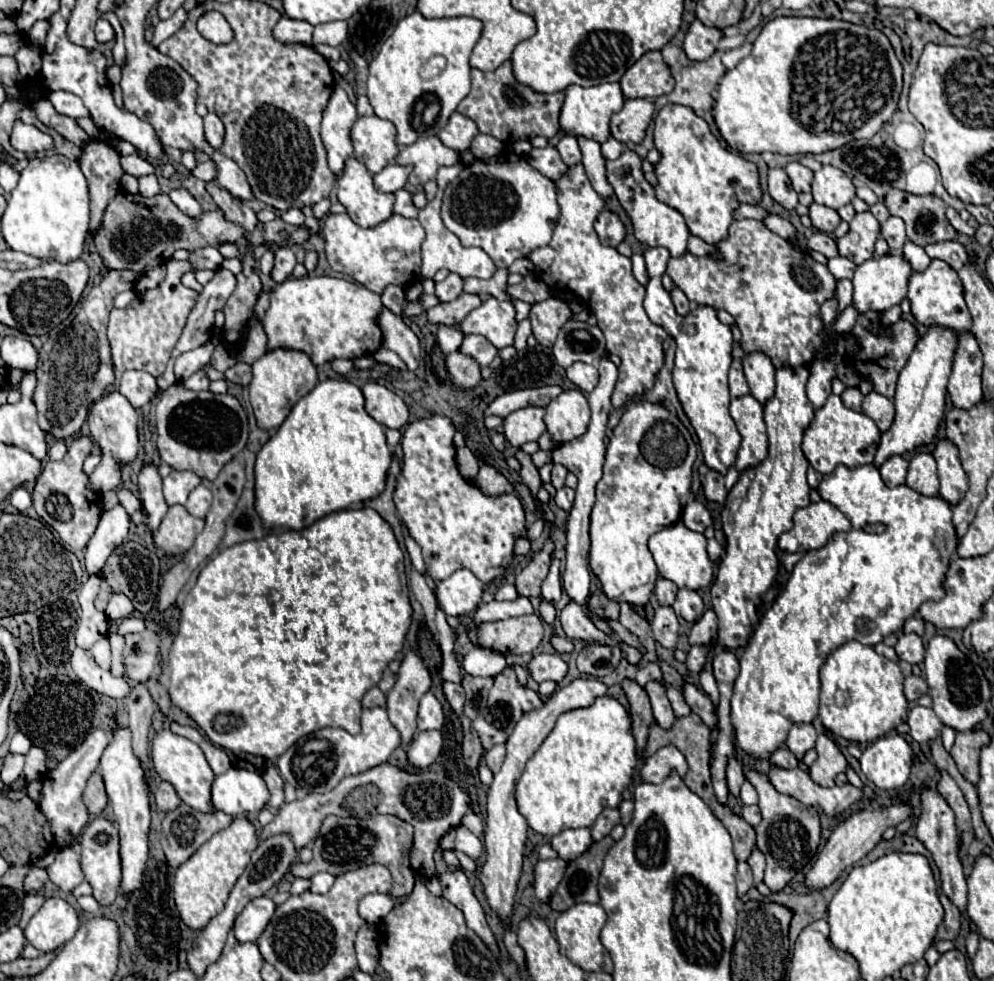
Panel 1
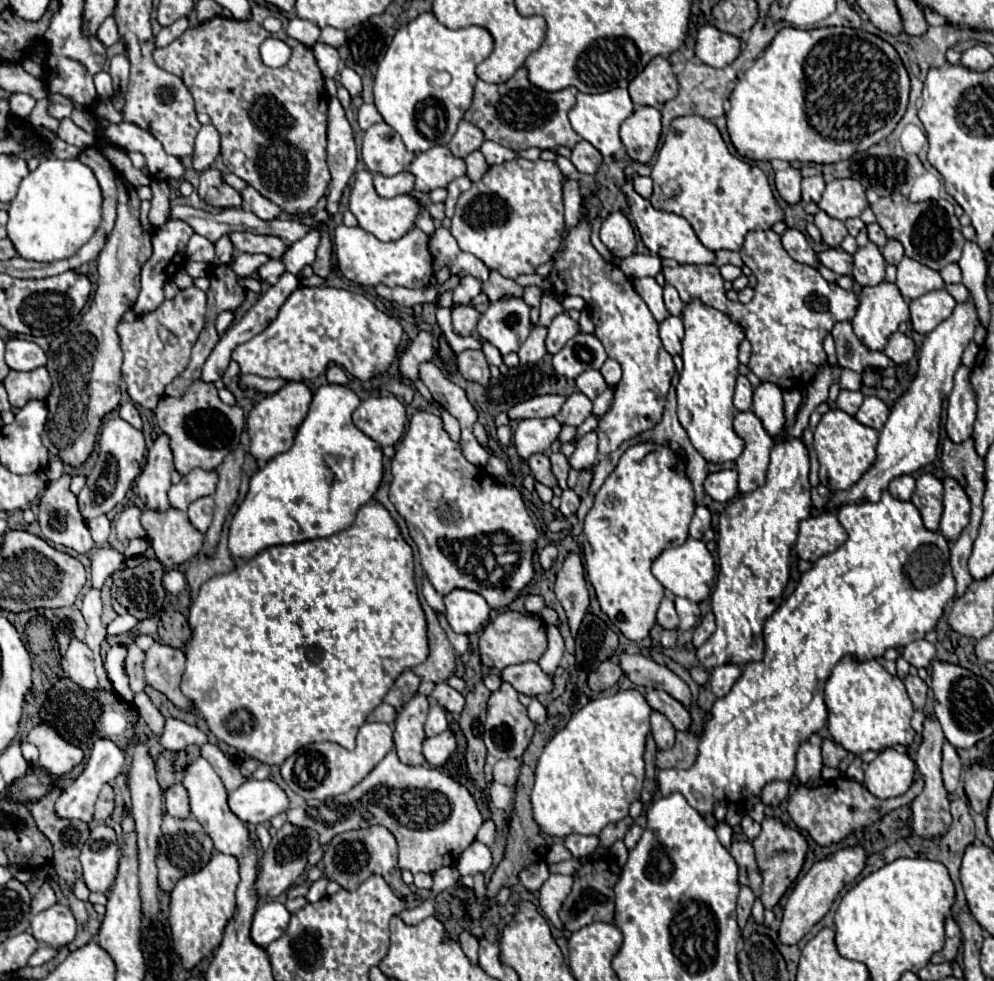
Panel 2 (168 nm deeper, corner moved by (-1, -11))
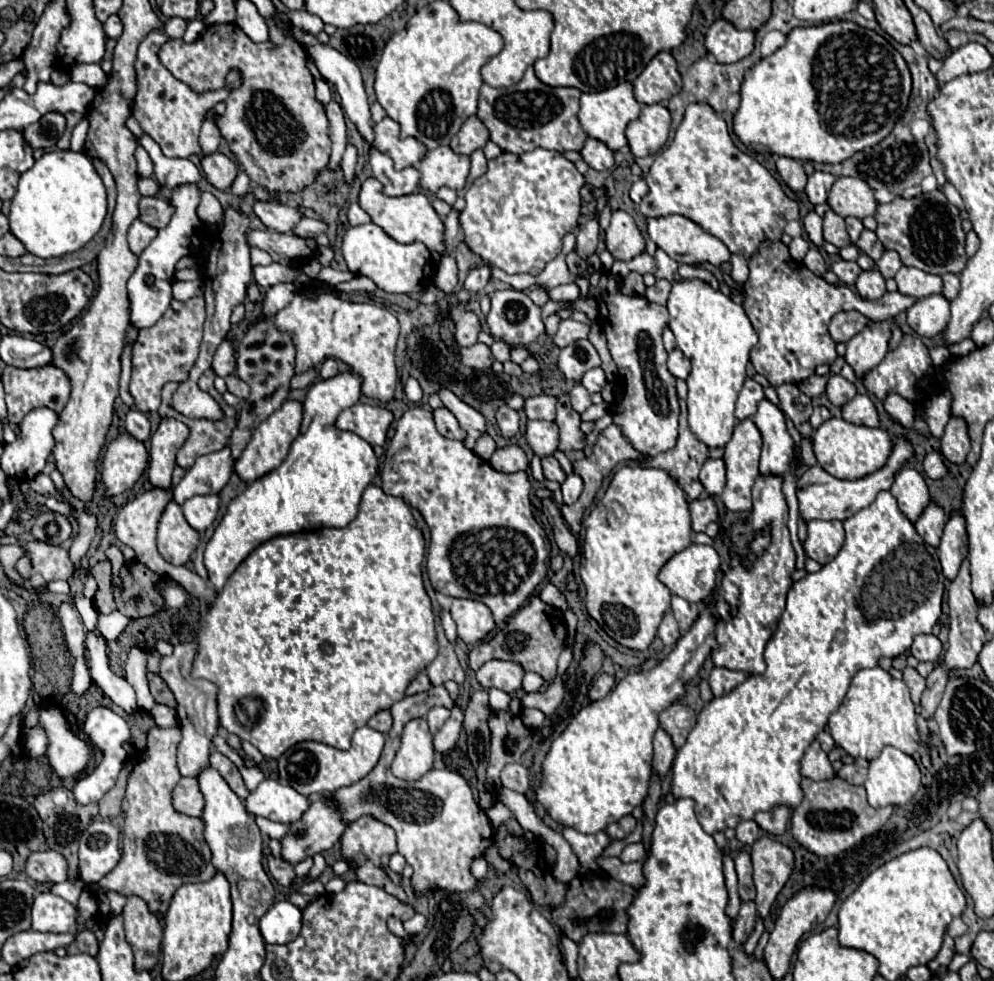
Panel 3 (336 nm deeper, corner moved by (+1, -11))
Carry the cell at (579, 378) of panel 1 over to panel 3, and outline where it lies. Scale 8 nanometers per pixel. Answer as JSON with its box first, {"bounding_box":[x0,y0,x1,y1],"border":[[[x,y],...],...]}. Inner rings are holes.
{"bounding_box":[581,368,607,394],"border":[[[591,368],[591,370],[589,370],[585,376],[583,376],[581,384],[583,384],[583,386],[589,390],[589,394],[601,392],[601,390],[603,390],[603,386],[607,384],[605,372],[603,372],[601,368]]]}

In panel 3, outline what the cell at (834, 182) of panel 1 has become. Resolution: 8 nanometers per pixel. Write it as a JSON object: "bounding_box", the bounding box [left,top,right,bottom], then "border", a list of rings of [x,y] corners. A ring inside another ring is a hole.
{"bounding_box":[827,178,877,220],"border":[[[837,178],[827,204],[843,218],[855,216],[861,220],[867,216],[875,216],[877,212],[873,188],[861,178]]]}

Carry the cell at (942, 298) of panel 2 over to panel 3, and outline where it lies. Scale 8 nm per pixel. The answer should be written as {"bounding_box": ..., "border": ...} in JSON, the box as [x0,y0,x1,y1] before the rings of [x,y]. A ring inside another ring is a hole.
{"bounding_box":[907,294,949,338],"border":[[[941,294],[921,298],[907,310],[907,324],[919,336],[931,338],[941,334],[941,330],[945,330],[945,322],[949,322],[949,300]]]}

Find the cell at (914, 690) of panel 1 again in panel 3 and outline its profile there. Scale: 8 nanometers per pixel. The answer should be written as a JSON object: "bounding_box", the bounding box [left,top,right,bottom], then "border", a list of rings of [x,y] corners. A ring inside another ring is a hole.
{"bounding_box":[903,666,925,704],"border":[[[907,666],[907,668],[903,670],[903,680],[905,680],[905,684],[907,684],[909,690],[911,690],[911,700],[913,700],[915,704],[919,704],[921,692],[925,690],[925,678],[923,678],[915,668]]]}

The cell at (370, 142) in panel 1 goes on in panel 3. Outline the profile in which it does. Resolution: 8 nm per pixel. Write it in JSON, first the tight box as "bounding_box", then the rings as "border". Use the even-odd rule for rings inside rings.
{"bounding_box":[375,116,427,170],"border":[[[389,116],[375,124],[375,148],[387,154],[395,162],[397,170],[419,166],[421,158],[427,154],[427,148],[421,146],[417,138],[401,138],[399,124]]]}

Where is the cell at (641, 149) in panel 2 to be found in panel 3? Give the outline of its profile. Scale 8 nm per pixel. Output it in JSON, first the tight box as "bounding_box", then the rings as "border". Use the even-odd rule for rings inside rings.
{"bounding_box":[627,104,671,156],"border":[[[661,104],[643,106],[639,120],[633,120],[627,126],[627,140],[631,152],[635,156],[649,156],[659,152],[667,140],[671,130],[671,114]]]}

